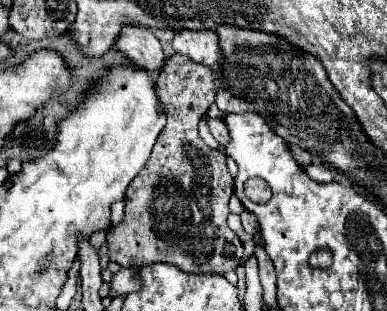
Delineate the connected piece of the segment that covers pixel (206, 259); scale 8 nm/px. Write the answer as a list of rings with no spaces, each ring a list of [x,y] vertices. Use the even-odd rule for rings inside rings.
[[[176,53],[170,57],[156,81],[156,93],[160,103],[168,113],[168,123],[156,139],[150,159],[142,171],[132,179],[126,191],[126,213],[122,223],[108,227],[106,245],[110,261],[120,263],[122,267],[138,269],[142,265],[164,261],[174,263],[186,273],[218,273],[224,275],[228,269],[236,269],[242,257],[242,243],[236,233],[228,227],[228,199],[234,193],[234,181],[226,167],[226,157],[222,151],[210,149],[196,131],[196,115],[204,115],[216,99],[216,83],[210,69],[190,61],[186,55]]]

